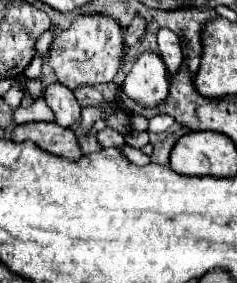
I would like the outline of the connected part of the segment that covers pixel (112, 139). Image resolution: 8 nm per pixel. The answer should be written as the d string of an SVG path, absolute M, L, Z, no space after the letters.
M106 128L106 134L100 134L98 144L100 144L102 148L116 148L116 150L122 152L126 140L124 140L124 136L122 136L120 132L116 132L116 130L112 130L112 128Z

